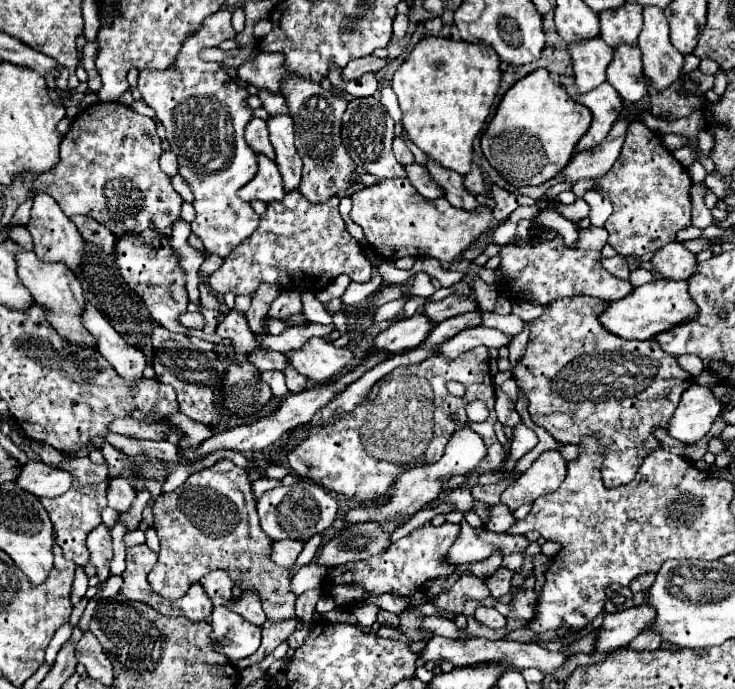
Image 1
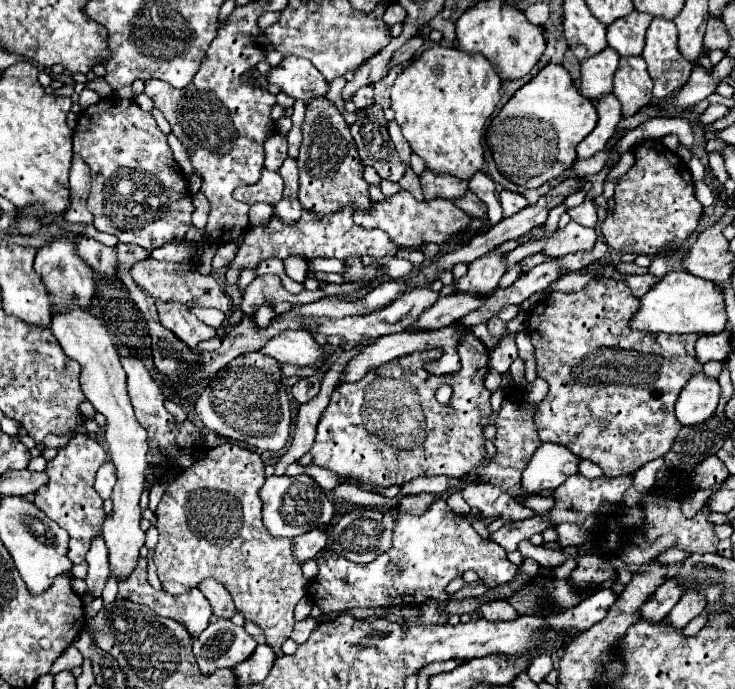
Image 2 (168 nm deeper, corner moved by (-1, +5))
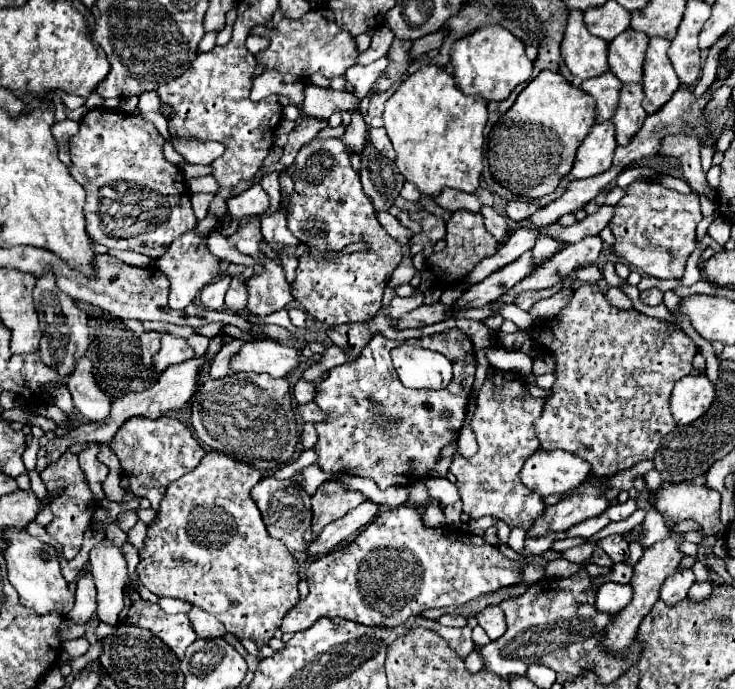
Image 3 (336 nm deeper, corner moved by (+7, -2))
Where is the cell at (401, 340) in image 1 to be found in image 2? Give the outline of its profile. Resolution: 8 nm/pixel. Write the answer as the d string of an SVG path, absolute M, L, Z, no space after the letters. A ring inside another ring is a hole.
M451 294L447 298L439 298L433 306L425 308L423 314L419 314L413 328L439 330L443 326L457 322L459 318L473 312L481 304L483 304L483 298L471 296L471 294Z

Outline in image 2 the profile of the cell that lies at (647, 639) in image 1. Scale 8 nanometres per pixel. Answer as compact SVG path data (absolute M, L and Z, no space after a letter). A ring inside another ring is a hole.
M689 592L685 594L677 604L675 608L669 612L665 624L677 628L677 630L683 630L695 616L699 616L699 612L703 610L703 598L701 596L695 596L695 592Z

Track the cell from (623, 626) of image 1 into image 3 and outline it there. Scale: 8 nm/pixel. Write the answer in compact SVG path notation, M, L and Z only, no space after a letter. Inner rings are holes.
M683 569L683 571L675 571L673 575L669 575L667 579L665 579L665 583L663 583L663 589L661 589L661 601L665 601L665 603L679 603L679 601L683 601L685 597L687 597L687 593L689 593L689 587L693 585L693 581L695 581L695 575L693 575L693 571L691 569Z

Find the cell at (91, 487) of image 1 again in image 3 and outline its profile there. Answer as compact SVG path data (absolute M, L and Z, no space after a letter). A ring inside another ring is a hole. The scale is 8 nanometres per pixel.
M69 451L63 453L57 463L53 463L45 471L41 471L41 479L43 479L43 483L45 483L45 487L49 491L61 489L61 495L55 497L49 503L51 505L51 511L53 511L53 521L49 523L47 533L61 543L63 557L65 559L73 559L79 553L81 545L83 545L85 531L91 527L91 519L93 519L95 507L97 507L95 497L91 495L91 489L89 489L89 485L85 481L85 475L83 475L83 471L79 467L77 457L73 453L69 453Z

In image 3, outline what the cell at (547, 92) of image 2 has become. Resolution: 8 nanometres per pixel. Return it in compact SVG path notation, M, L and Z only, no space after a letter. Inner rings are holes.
M541 71L517 97L515 105L499 119L499 123L489 133L489 151L487 159L491 165L493 179L501 179L505 183L515 183L521 189L531 189L531 195L547 195L553 193L563 179L565 173L571 171L575 153L595 123L595 99L583 89L573 87L561 73Z

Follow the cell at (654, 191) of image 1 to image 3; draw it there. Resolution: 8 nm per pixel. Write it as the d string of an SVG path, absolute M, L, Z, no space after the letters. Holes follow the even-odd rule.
M635 181L627 187L625 197L615 205L615 217L609 227L615 235L613 253L627 259L643 273L657 279L681 279L685 263L693 253L695 227L703 219L697 193L677 193L653 181Z

